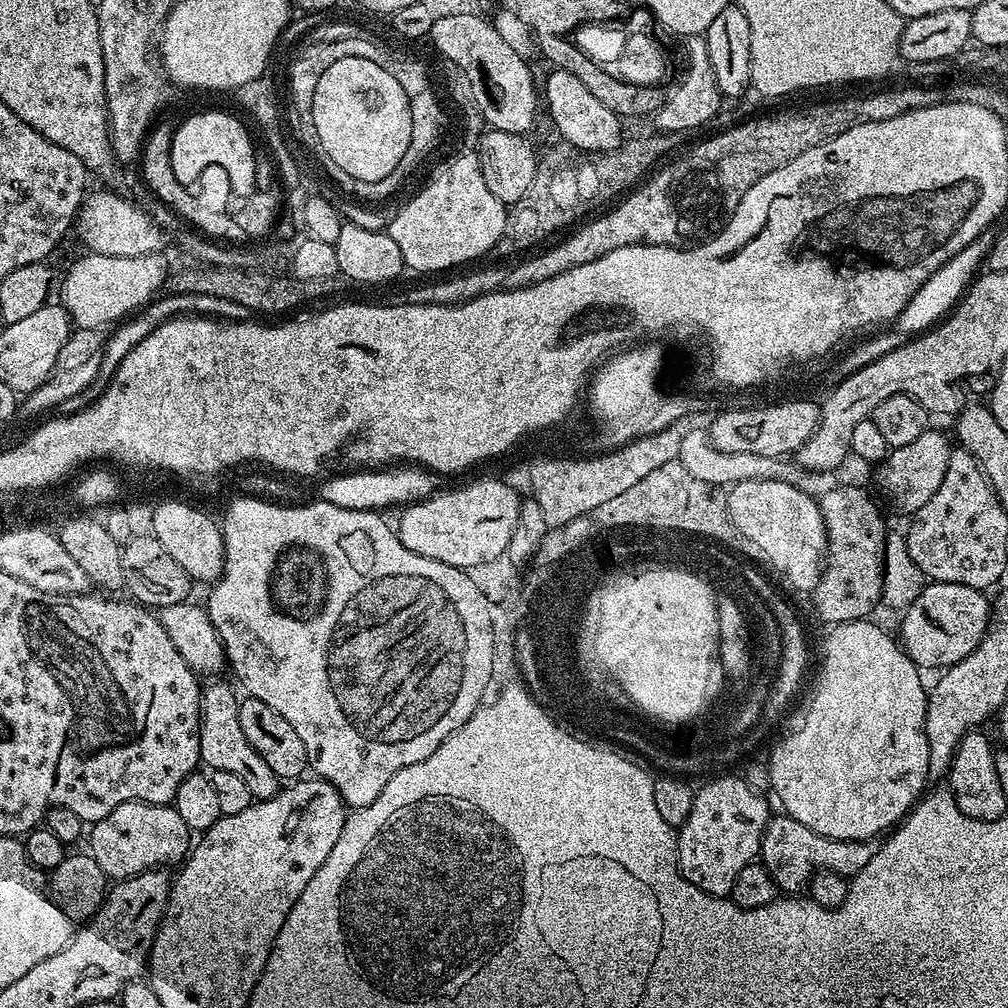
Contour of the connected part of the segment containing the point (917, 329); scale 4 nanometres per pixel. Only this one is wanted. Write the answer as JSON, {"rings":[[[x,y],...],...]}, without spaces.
{"rings":[[[991,231],[980,232],[978,238],[974,238],[965,248],[958,250],[958,254],[954,254],[954,258],[950,258],[942,266],[938,266],[938,270],[934,270],[934,274],[930,274],[930,278],[926,278],[926,282],[922,282],[918,294],[914,294],[914,298],[910,298],[910,302],[906,302],[906,306],[897,314],[894,321],[894,327],[901,332],[901,337],[912,338],[917,334],[927,332],[929,328],[939,324],[960,303],[974,277],[987,261],[992,238]]]}

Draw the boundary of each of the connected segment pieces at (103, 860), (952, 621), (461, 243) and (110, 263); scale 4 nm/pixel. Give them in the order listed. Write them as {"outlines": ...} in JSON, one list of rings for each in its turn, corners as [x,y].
{"outlines":[[[[131,800],[130,802],[122,802],[122,806],[114,806],[114,810],[110,810],[110,814],[106,814],[106,818],[95,821],[90,828],[90,836],[92,832],[92,848],[90,848],[90,855],[96,859],[98,866],[102,866],[105,876],[111,878],[113,881],[124,880],[127,876],[137,876],[143,872],[149,872],[151,868],[164,868],[168,864],[175,865],[177,862],[183,861],[190,851],[190,840],[188,844],[188,836],[190,837],[190,830],[186,826],[186,822],[182,822],[182,817],[178,814],[175,806],[167,804],[147,804],[145,800]]],[[[928,582],[912,604],[903,609],[899,643],[917,668],[943,670],[962,662],[976,649],[988,629],[990,600],[981,589],[954,582]]],[[[475,151],[464,152],[461,156],[454,157],[445,168],[438,169],[420,193],[416,192],[394,212],[394,218],[386,225],[386,231],[390,238],[394,238],[398,250],[402,250],[402,258],[409,269],[444,274],[449,270],[459,269],[456,268],[459,264],[468,264],[471,260],[486,255],[499,240],[501,243],[506,236],[508,213],[506,205],[494,198],[494,194],[490,194],[490,189],[486,186],[486,178],[482,178],[479,155]]],[[[84,254],[81,260],[76,261],[68,270],[64,278],[64,285],[59,285],[58,300],[76,328],[101,328],[113,322],[123,321],[131,317],[137,310],[144,308],[149,301],[159,293],[159,288],[165,287],[170,275],[170,268],[164,265],[163,255],[153,254],[150,256],[135,256],[134,258],[114,258],[106,254]]]]}

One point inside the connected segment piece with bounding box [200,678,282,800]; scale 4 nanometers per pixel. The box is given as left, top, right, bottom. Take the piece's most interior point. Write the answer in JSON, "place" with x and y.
{"place":[223,745]}

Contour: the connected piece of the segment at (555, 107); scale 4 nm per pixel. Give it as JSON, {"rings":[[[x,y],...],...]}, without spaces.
{"rings":[[[556,68],[548,76],[548,81],[542,84],[542,96],[548,99],[548,112],[560,131],[559,139],[581,148],[584,152],[615,152],[622,143],[620,136],[621,117],[615,116],[574,74],[565,68]]]}

